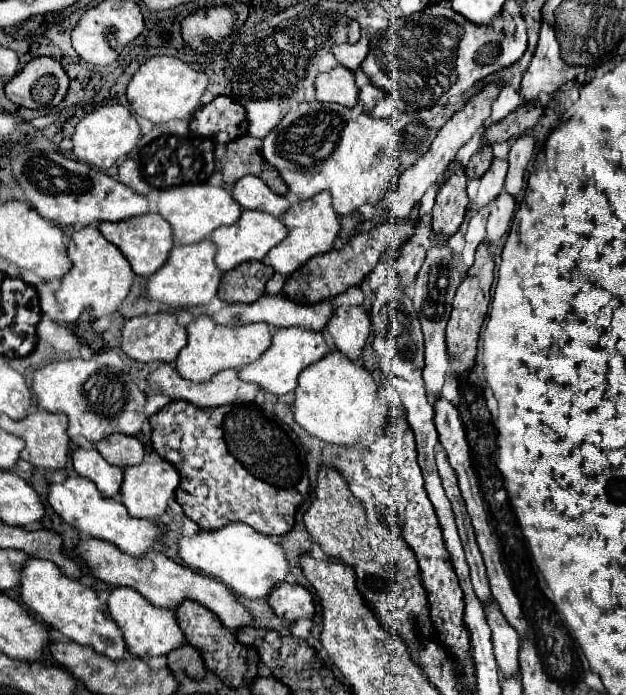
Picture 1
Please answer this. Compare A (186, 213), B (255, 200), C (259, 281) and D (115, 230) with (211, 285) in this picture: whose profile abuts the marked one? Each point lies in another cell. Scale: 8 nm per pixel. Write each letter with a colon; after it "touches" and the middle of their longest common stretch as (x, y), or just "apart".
A: touches (192, 242)
B: apart
C: touches (218, 285)
D: touches (164, 262)

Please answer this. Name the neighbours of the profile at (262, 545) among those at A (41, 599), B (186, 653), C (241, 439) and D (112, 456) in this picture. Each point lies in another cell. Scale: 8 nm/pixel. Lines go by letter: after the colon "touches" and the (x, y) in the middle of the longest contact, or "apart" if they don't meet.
A: apart
B: apart
C: touches (241, 522)
D: apart

